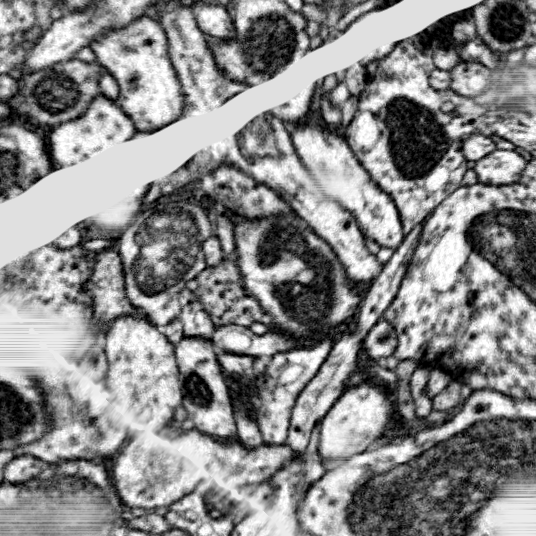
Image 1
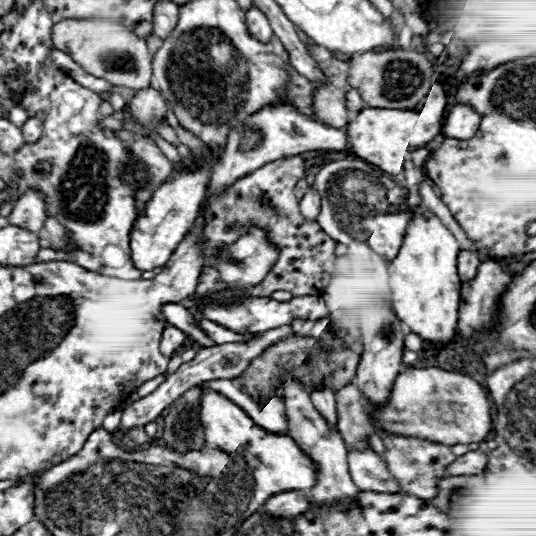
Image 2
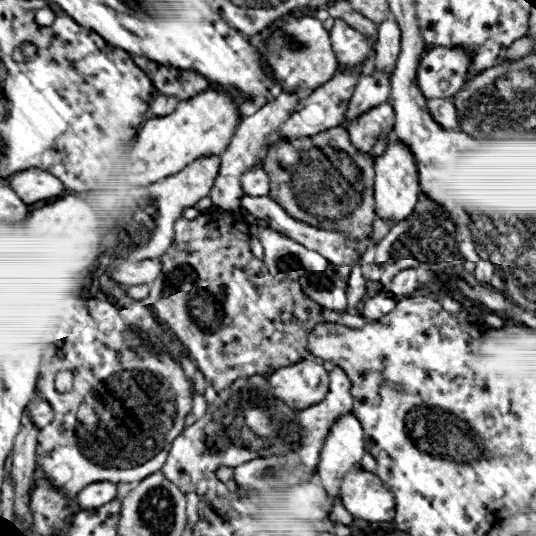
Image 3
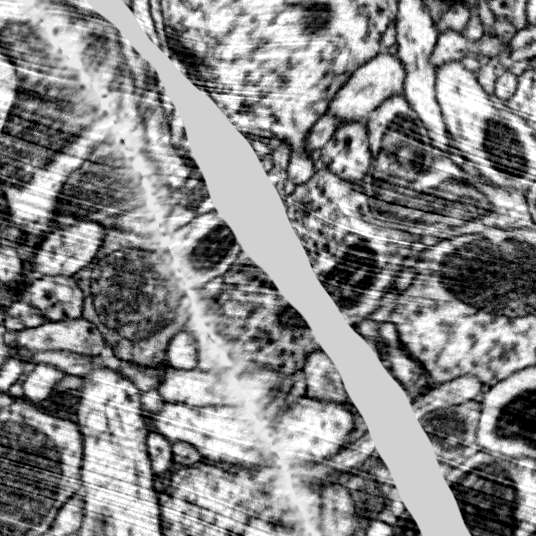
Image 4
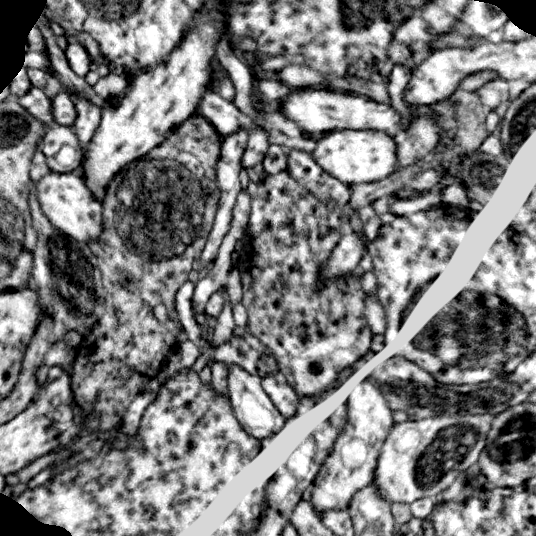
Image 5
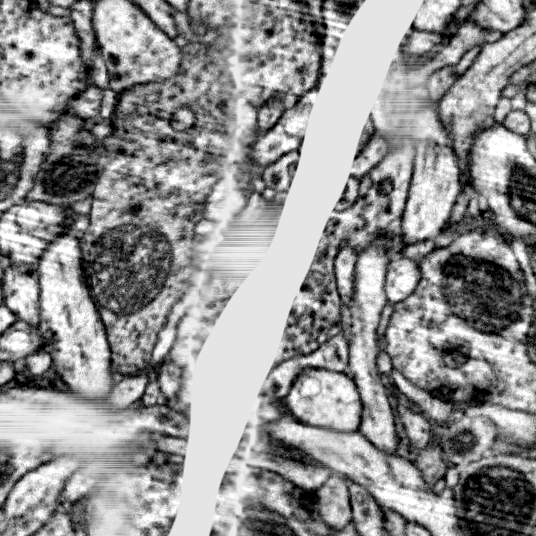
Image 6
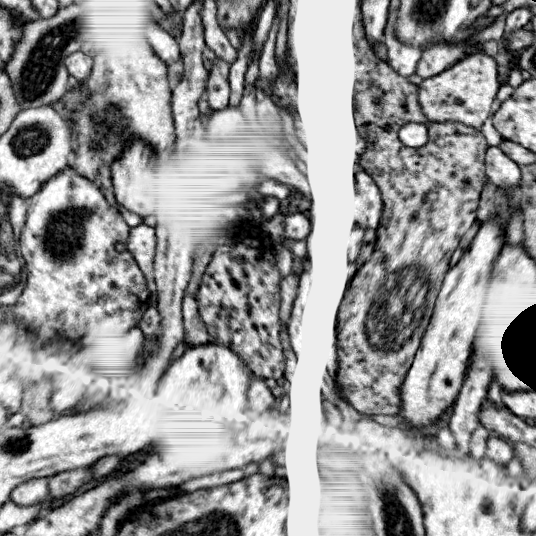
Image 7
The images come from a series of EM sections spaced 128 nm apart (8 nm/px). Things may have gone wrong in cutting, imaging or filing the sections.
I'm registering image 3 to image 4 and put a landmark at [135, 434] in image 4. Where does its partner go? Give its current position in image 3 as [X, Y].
[210, 85]

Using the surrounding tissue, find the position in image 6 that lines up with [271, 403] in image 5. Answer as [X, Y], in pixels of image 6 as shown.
[361, 153]

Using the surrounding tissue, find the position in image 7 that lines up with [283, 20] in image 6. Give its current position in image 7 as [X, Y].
[277, 51]

